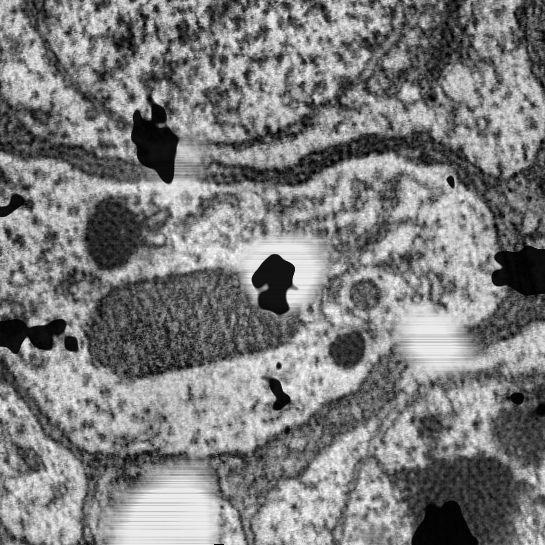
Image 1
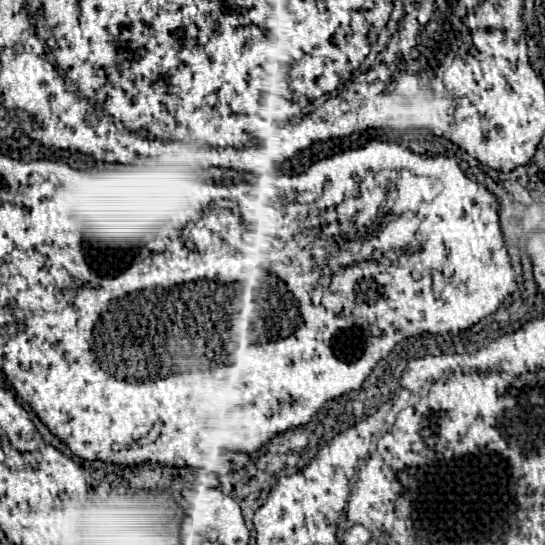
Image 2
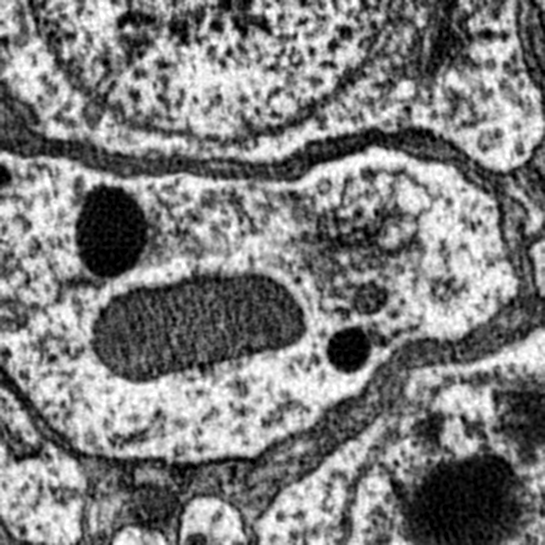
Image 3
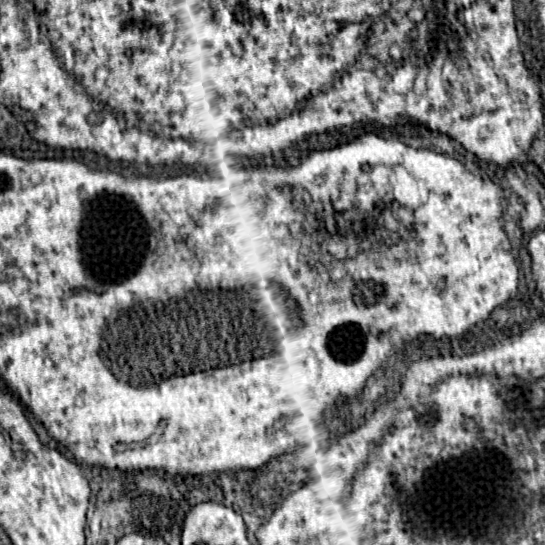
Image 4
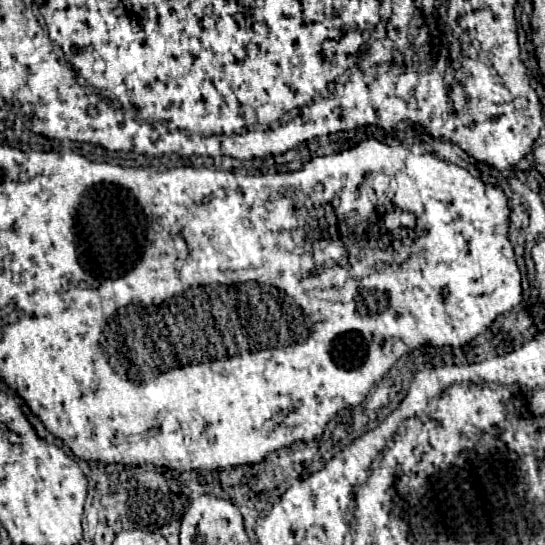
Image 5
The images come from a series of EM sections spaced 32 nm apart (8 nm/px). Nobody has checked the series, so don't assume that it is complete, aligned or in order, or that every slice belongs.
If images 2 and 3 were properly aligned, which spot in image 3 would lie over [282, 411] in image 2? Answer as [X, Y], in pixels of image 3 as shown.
[281, 417]

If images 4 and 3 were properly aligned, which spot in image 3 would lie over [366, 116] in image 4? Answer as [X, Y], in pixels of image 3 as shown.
[368, 123]

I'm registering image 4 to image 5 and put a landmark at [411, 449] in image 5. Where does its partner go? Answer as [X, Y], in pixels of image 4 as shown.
[409, 442]

